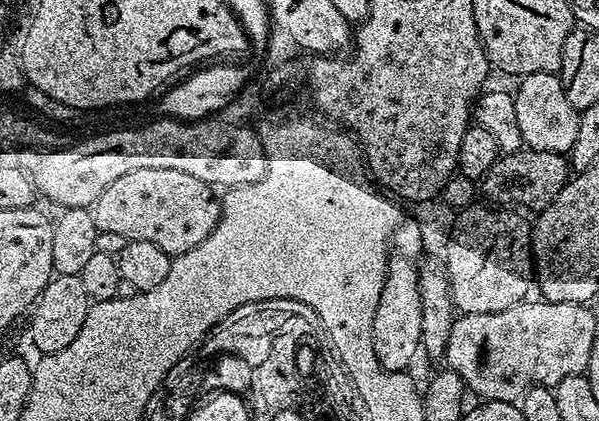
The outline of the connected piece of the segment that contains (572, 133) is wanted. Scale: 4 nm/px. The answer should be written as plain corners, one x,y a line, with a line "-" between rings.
536,72
525,75
521,79
518,90
513,91
516,104
516,120
520,123
520,136
524,136
526,146
540,152
556,152
569,155
572,144
576,144
576,132
580,132
579,111
568,104
568,96
564,96
564,84
558,74

